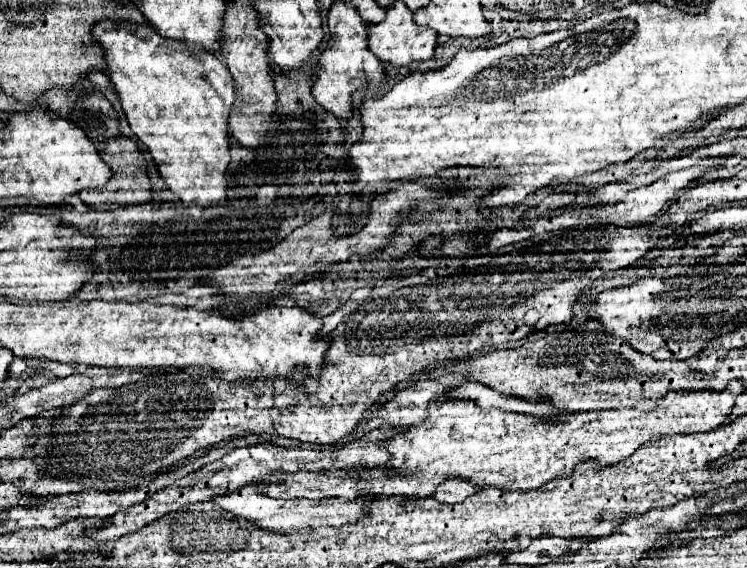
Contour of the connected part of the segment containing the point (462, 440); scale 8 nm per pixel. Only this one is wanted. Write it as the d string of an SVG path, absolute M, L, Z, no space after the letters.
M686 391L686 399L678 399L676 405L668 409L658 409L652 413L640 413L634 407L620 407L620 409L606 409L606 411L586 411L586 413L572 413L564 415L558 423L540 423L530 415L506 413L500 409L491 408L488 412L482 411L473 401L445 399L432 401L429 405L429 415L420 425L408 427L382 443L388 449L390 459L386 465L378 469L370 469L362 475L318 475L318 473L290 473L282 477L280 483L266 487L266 495L274 499L298 499L308 497L314 501L328 499L328 497L342 497L346 501L358 497L430 497L434 489L450 477L468 479L472 485L484 487L498 487L504 491L530 491L538 489L544 483L572 475L574 467L584 461L594 461L598 467L614 465L628 459L638 447L654 437L666 435L686 435L686 433L704 433L712 431L724 423L728 413L722 411L722 397L716 391Z

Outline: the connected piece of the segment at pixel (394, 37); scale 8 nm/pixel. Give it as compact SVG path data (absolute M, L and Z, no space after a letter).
M394 1L392 7L386 7L386 19L382 23L370 23L368 25L368 47L370 51L380 59L394 65L408 65L410 61L426 61L434 57L436 49L436 31L430 31L428 27L420 27L412 19L412 11L404 7L404 3Z

